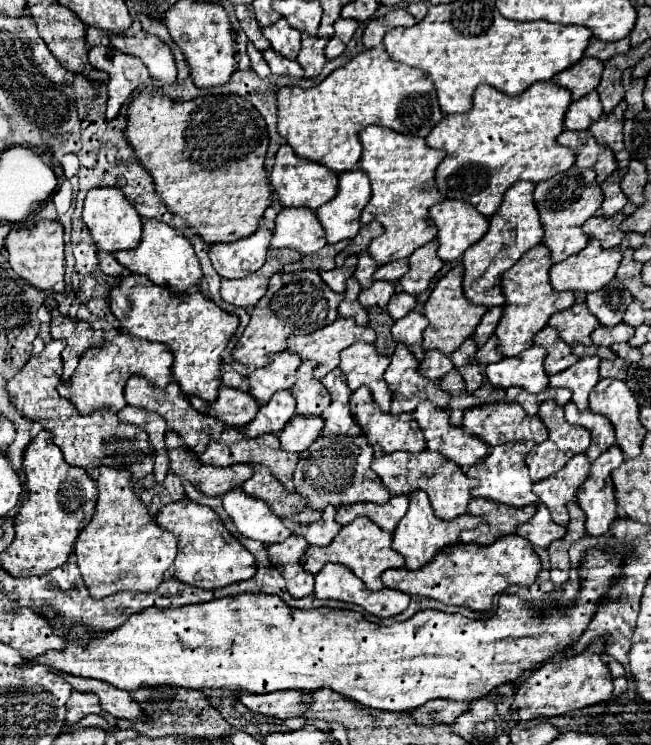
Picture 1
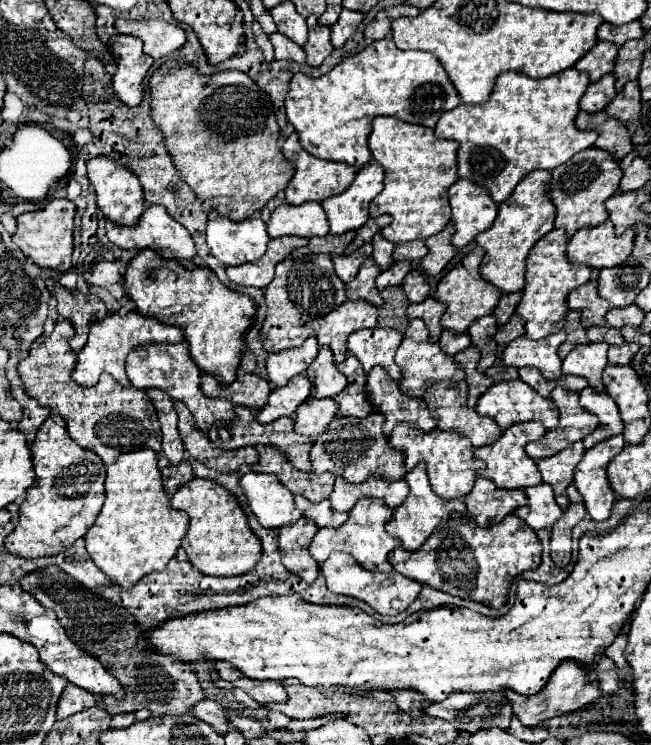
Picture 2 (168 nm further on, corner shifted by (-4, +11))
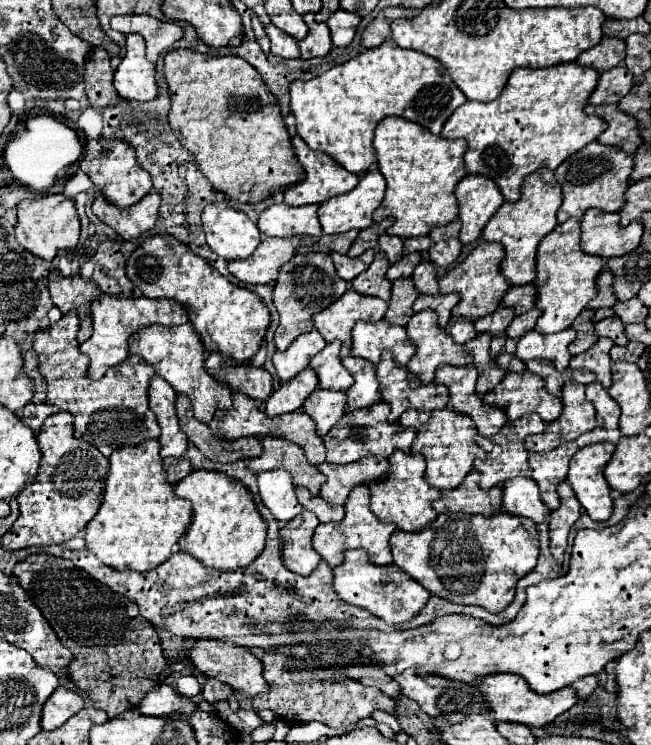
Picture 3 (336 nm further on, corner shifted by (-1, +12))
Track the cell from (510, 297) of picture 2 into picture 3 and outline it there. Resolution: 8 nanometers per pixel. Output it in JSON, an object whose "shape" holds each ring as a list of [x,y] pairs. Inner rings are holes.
{"shape":[[[525,284],[525,286],[511,286],[501,306],[513,308],[513,312],[519,316],[523,312],[529,312],[529,308],[533,308],[533,302],[535,302],[535,288],[533,284]]]}

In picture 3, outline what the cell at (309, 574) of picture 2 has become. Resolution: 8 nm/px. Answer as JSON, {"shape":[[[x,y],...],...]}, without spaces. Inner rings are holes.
{"shape":[[[303,510],[279,530],[283,544],[283,564],[287,566],[287,570],[309,576],[317,568],[321,556],[311,546],[311,536],[317,526],[317,516],[313,516],[313,512],[309,510]]]}

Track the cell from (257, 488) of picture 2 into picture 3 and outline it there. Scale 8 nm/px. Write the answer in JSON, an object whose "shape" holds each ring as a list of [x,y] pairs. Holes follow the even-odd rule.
{"shape":[[[271,470],[257,474],[259,496],[273,518],[281,524],[289,522],[297,514],[303,512],[303,506],[295,498],[295,486],[291,482],[289,472],[285,470]]]}

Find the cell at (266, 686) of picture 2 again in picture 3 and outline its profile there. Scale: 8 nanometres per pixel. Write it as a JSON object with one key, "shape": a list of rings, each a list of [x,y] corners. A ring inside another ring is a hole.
{"shape":[[[199,642],[187,654],[191,658],[191,664],[197,668],[197,672],[213,676],[213,678],[233,686],[235,692],[239,692],[247,698],[255,698],[259,694],[269,692],[269,684],[263,678],[263,668],[259,664],[259,658],[249,648],[233,646],[227,642]]]}

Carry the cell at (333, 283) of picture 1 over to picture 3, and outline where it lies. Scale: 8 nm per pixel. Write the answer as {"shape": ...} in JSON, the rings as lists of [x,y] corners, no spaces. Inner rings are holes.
{"shape":[[[367,250],[367,252],[363,252],[363,254],[357,256],[357,258],[349,258],[349,256],[343,256],[343,254],[337,254],[337,252],[329,252],[329,254],[331,254],[333,262],[335,262],[337,274],[339,274],[343,280],[351,282],[351,280],[353,280],[355,276],[359,276],[365,268],[369,268],[369,264],[373,262],[375,250]]]}

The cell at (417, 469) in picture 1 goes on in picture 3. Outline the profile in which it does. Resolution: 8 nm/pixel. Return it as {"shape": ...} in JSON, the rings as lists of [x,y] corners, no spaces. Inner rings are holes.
{"shape":[[[449,408],[437,410],[437,412],[417,412],[409,410],[399,418],[401,428],[413,428],[417,430],[417,438],[411,444],[413,454],[423,454],[427,462],[425,470],[425,482],[439,490],[453,490],[457,488],[465,476],[471,472],[475,458],[485,458],[485,452],[477,446],[475,436],[477,430],[473,428],[473,420],[469,416],[461,416]]]}

